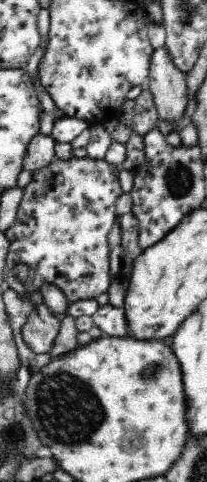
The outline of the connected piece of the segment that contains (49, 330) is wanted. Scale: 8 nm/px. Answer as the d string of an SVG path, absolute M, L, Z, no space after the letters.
M40 304L33 308L28 322L22 328L22 341L36 354L49 353L60 326L60 321L51 313L51 309Z

